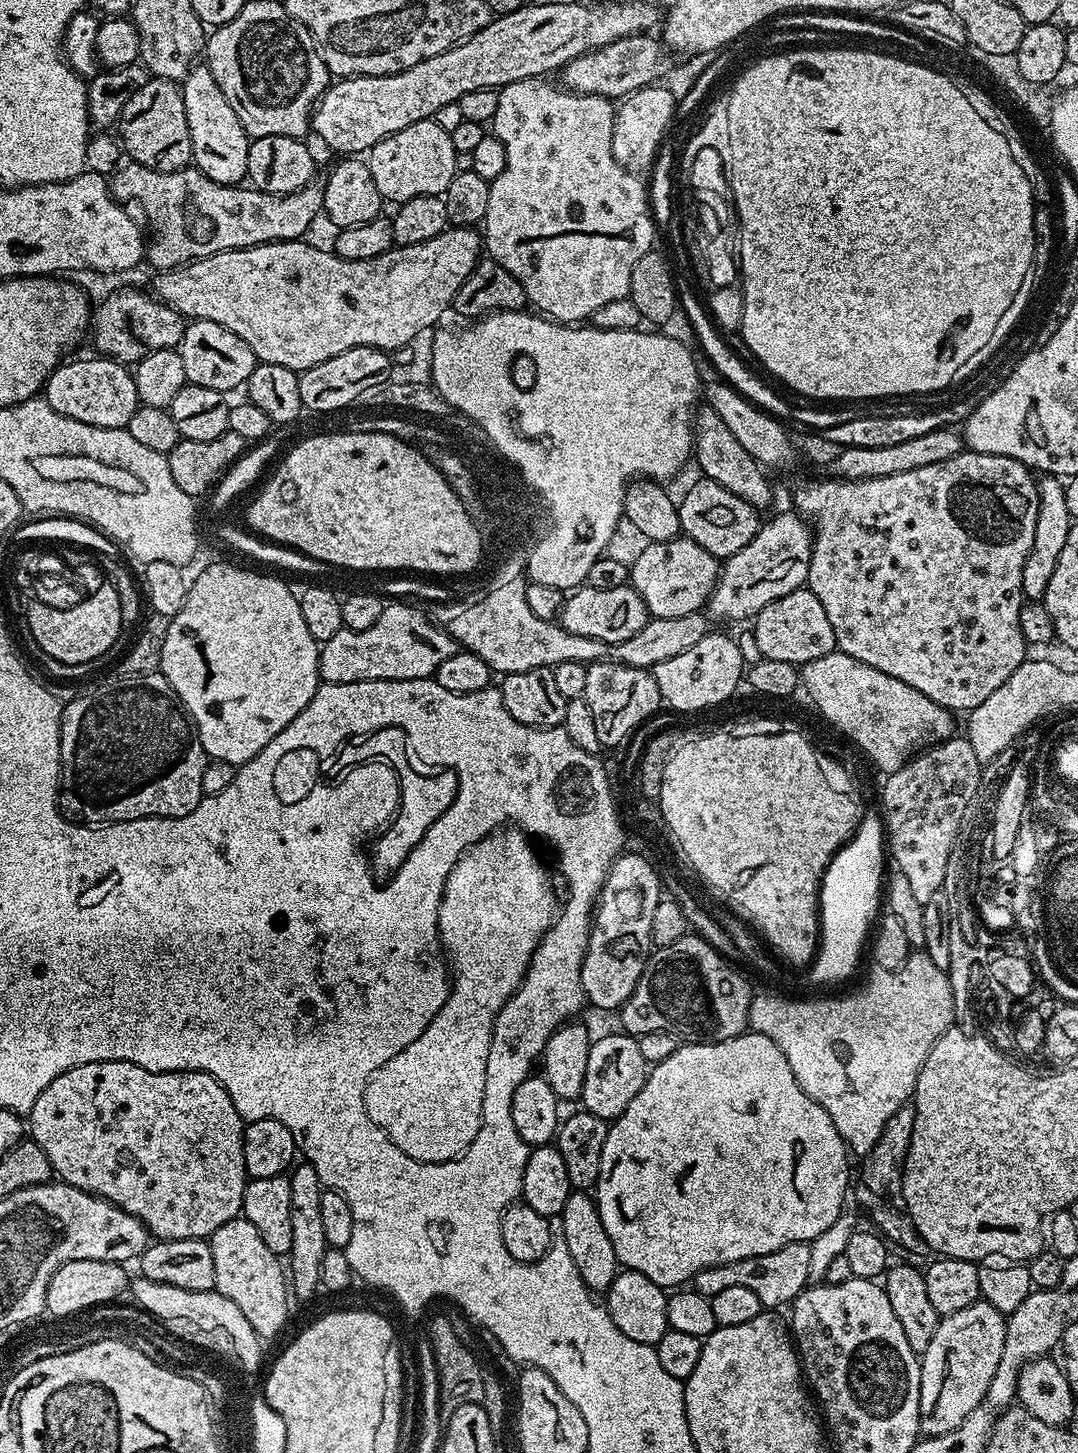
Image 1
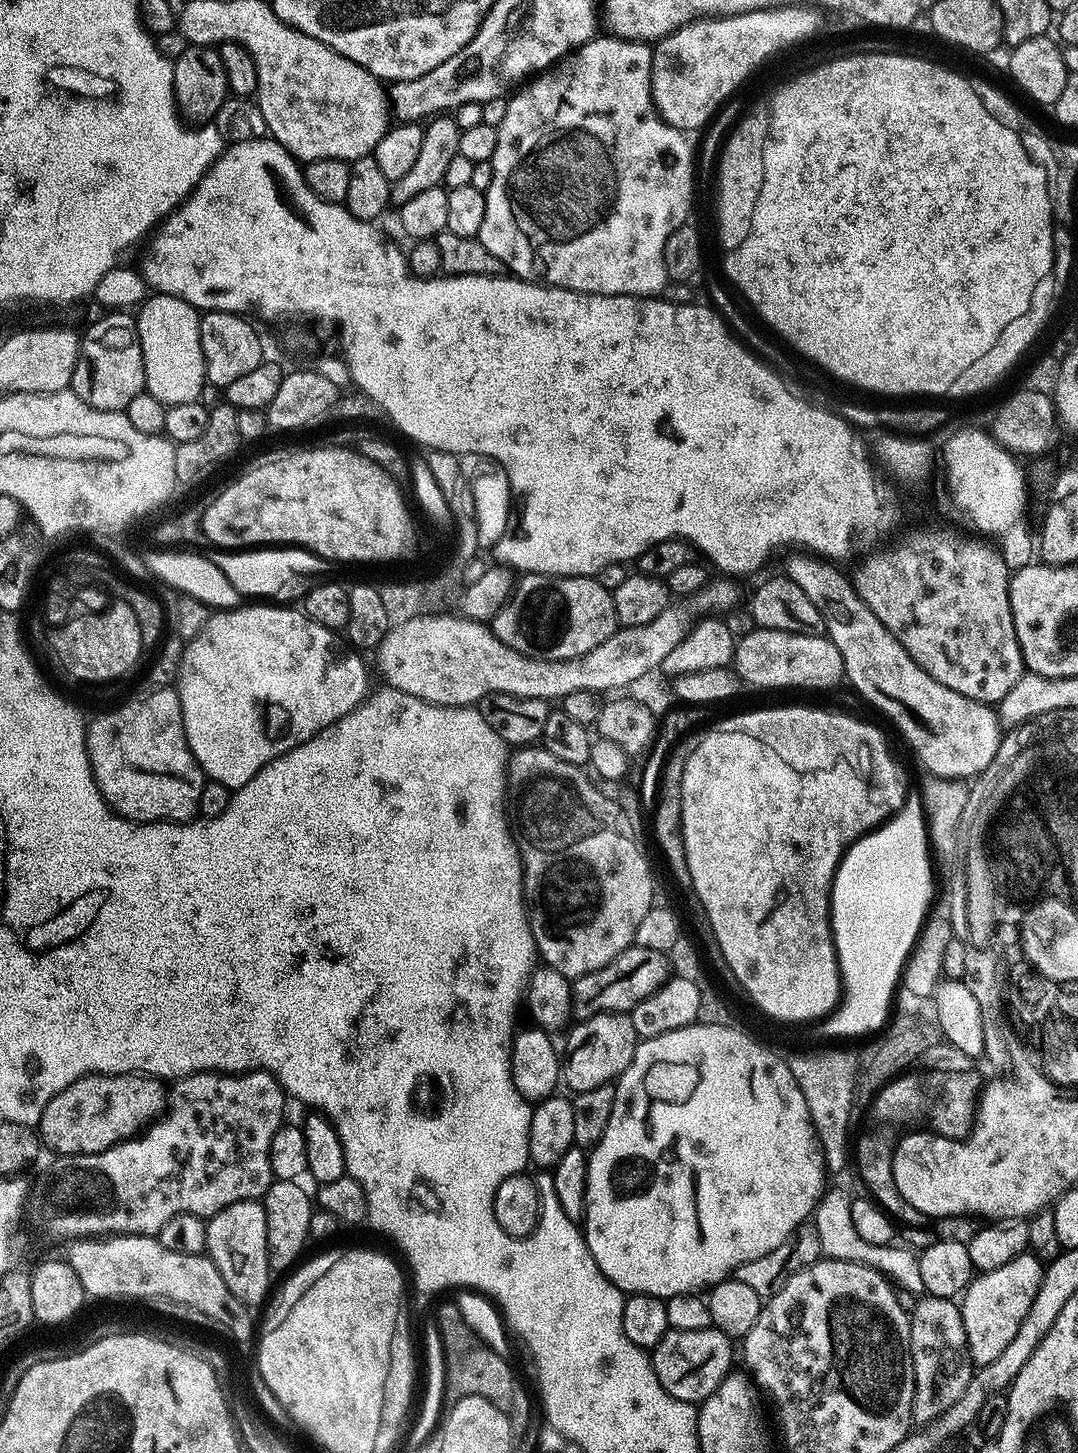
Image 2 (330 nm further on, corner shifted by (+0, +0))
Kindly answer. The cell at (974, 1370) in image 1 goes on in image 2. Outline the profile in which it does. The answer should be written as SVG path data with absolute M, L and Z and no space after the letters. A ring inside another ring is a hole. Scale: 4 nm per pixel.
M1025 1254L1014 1258L1014 1262L1006 1262L1006 1266L998 1270L977 1275L964 1289L960 1313L966 1330L966 1356L971 1363L973 1360L976 1366L983 1366L994 1362L994 1358L1014 1342L1014 1334L1018 1334L1018 1326L1034 1302L1041 1275L1041 1261Z

